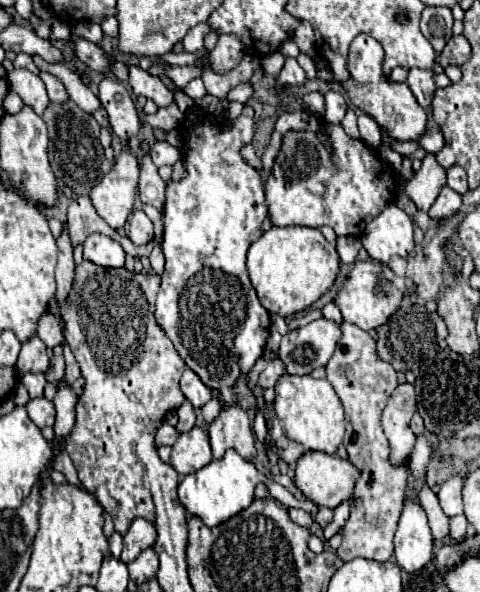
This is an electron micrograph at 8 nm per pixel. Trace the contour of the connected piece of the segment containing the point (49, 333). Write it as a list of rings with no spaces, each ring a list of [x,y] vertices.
[[[45,310],[39,318],[39,328],[37,328],[37,336],[49,346],[57,346],[57,344],[63,344],[63,334],[61,334],[61,326],[59,326],[59,318],[51,312],[51,310]]]

